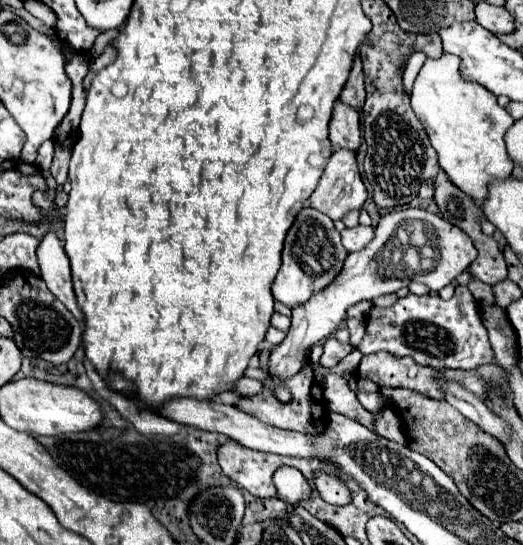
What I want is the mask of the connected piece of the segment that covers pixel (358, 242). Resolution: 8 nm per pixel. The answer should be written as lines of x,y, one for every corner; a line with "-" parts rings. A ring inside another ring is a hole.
355,226
355,228
345,228
341,232
341,242
347,252
355,252
365,248
373,240
373,228
371,226

